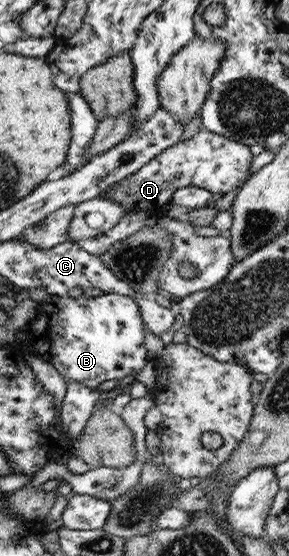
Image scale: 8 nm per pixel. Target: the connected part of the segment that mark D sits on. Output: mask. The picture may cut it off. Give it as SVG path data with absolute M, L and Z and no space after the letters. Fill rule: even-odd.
M202 129L191 140L177 142L154 156L139 171L106 188L104 191L107 192L99 192L99 199L109 199L121 204L125 208L125 214L145 211L159 219L168 214L171 196L178 188L197 186L222 194L237 191L252 176L249 174L252 162L253 154L245 144Z

